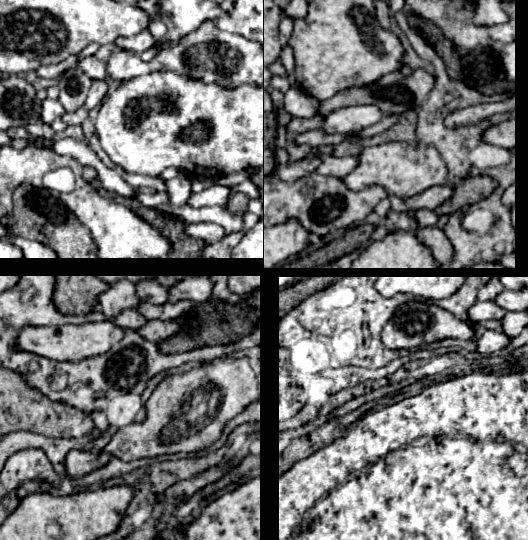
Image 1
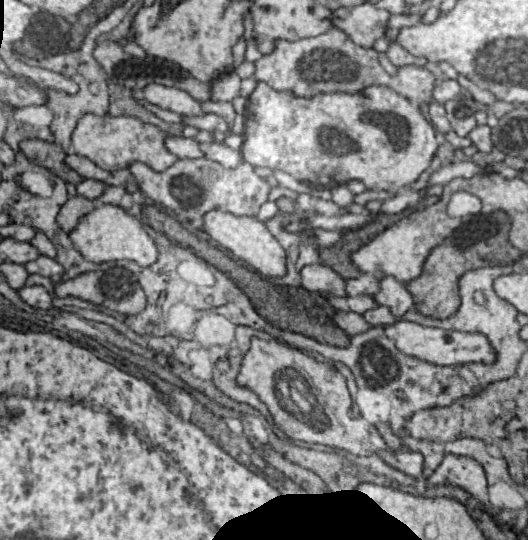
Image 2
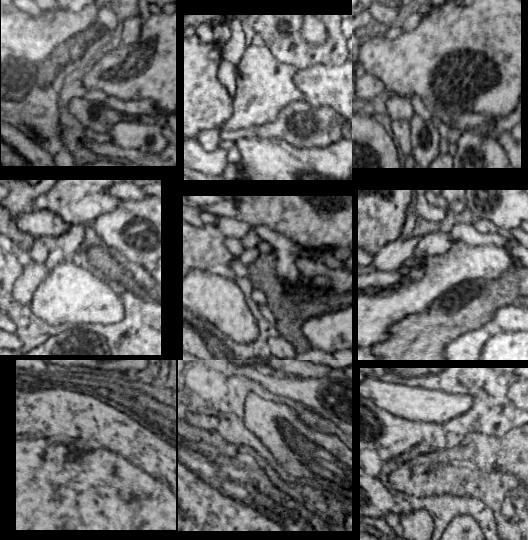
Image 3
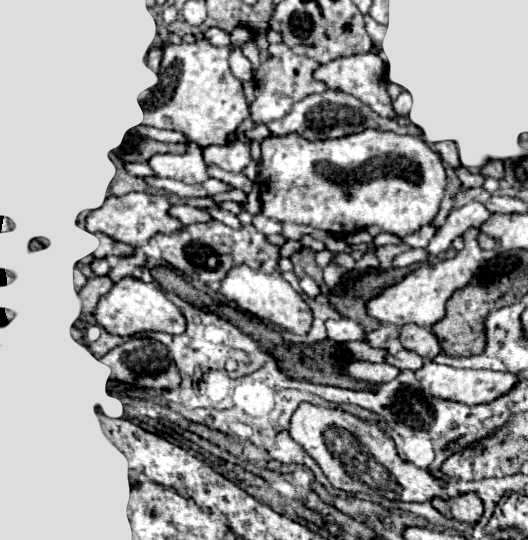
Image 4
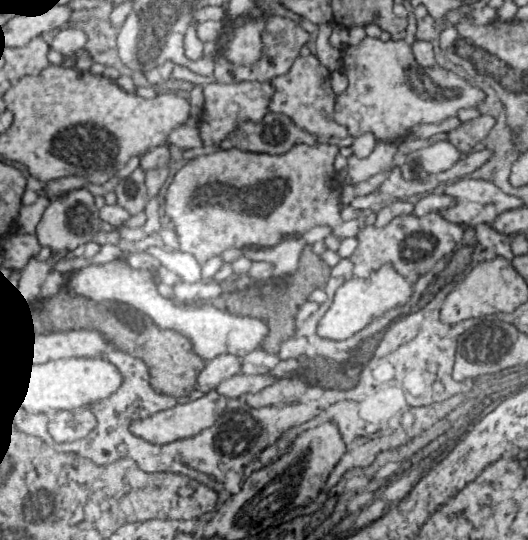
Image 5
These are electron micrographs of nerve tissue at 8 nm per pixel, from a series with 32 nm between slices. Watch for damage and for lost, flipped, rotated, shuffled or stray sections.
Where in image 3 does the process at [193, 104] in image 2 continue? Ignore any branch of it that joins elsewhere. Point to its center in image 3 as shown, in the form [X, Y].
[128, 135]

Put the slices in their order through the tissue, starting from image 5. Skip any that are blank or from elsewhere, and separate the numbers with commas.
5, 3, 4, 1, 2

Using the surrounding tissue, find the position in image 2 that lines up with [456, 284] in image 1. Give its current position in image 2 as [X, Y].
[77, 243]

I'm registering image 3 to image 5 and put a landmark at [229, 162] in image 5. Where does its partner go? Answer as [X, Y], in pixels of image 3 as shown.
[349, 150]

